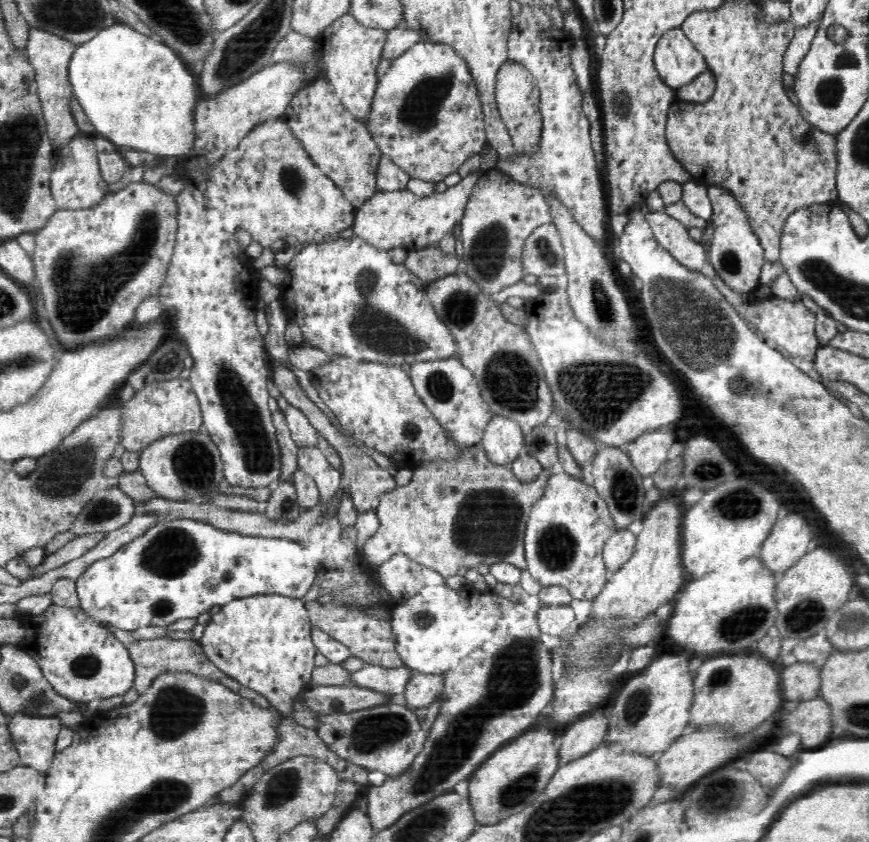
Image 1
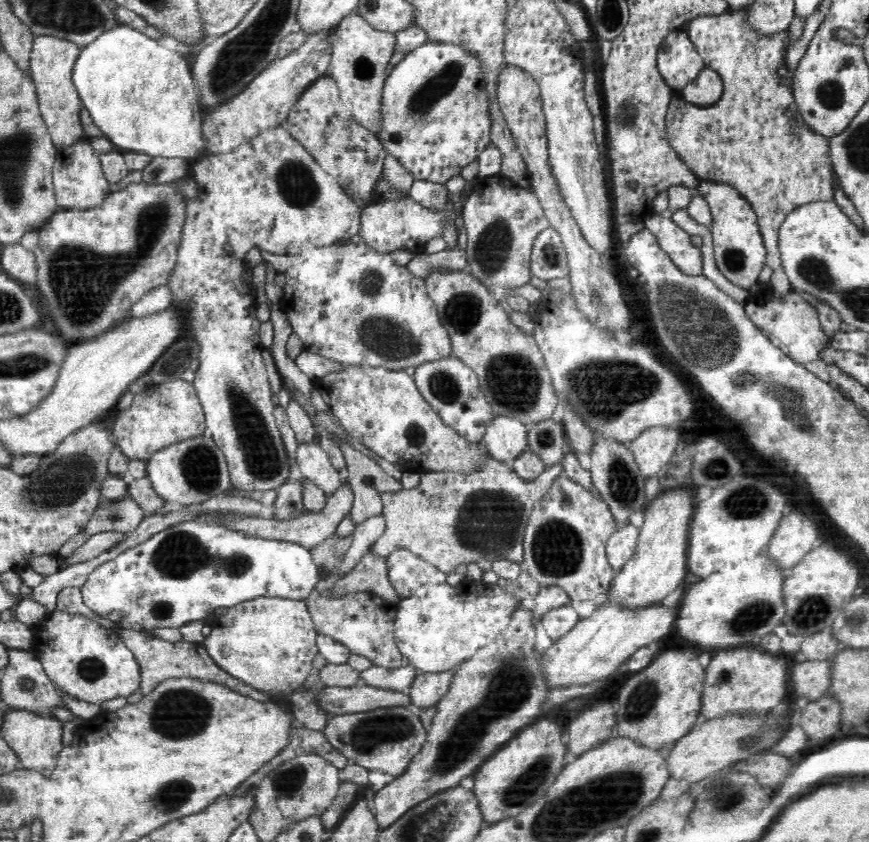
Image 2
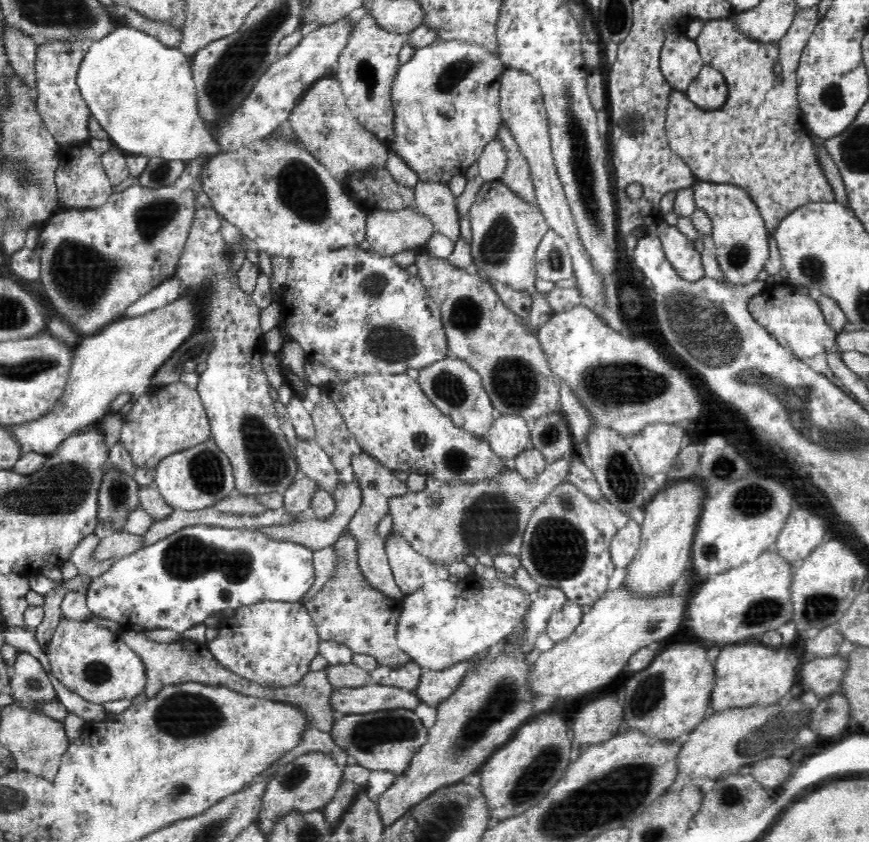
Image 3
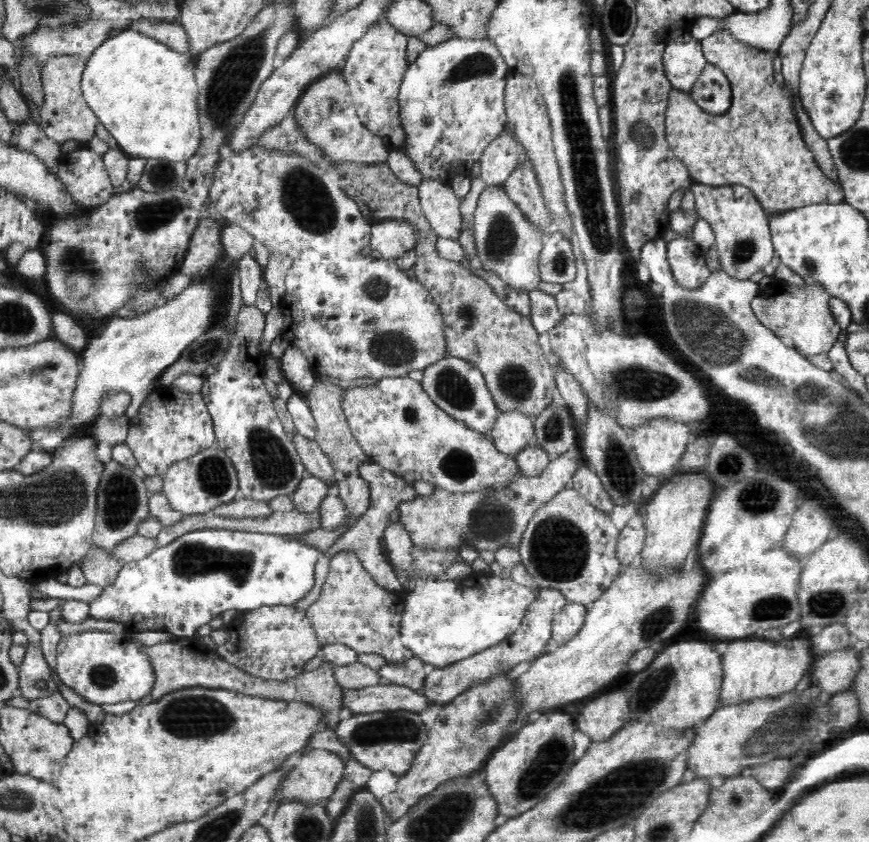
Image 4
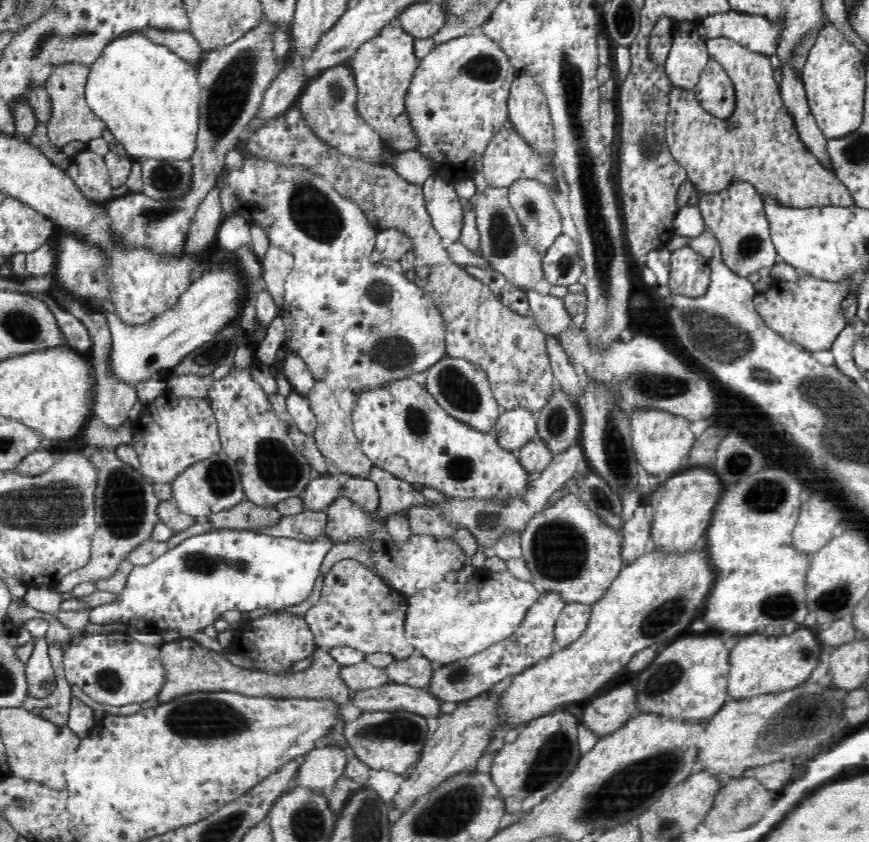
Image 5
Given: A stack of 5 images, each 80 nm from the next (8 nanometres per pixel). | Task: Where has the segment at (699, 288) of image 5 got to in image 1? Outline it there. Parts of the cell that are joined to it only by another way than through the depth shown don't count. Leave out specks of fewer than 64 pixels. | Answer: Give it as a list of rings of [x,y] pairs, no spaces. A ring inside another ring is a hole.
[[[650,211],[645,218],[660,246],[681,265],[694,271],[704,268],[709,251],[704,250],[704,245],[690,237],[689,229],[684,224],[663,211]]]

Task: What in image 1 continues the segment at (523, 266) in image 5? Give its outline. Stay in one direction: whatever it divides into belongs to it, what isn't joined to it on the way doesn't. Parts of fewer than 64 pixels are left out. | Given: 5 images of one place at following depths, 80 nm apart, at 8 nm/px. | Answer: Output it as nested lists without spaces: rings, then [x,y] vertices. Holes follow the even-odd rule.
[[[498,168],[482,173],[461,219],[465,274],[478,282],[489,296],[517,284],[525,275],[521,258],[527,238],[536,228],[552,222],[549,206],[540,189],[519,184]]]

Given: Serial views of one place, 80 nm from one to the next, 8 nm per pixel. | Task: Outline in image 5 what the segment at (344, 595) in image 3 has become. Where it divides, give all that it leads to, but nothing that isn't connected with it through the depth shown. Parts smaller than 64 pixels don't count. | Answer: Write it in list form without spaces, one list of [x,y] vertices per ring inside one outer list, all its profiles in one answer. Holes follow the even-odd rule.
[[[342,559],[330,567],[324,576],[321,597],[303,617],[318,647],[326,650],[349,647],[364,654],[382,652],[401,660],[415,652],[414,646],[406,641],[407,606],[407,597],[385,584],[365,564],[354,559]]]

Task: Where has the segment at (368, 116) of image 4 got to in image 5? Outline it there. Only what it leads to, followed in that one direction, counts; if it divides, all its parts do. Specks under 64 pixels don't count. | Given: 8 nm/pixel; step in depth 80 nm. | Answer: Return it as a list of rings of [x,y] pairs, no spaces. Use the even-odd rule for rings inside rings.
[[[395,21],[376,38],[360,45],[350,66],[358,87],[357,110],[360,116],[380,134],[383,147],[395,154],[415,151],[421,146],[406,109],[406,96],[421,61],[414,56],[414,39]]]

